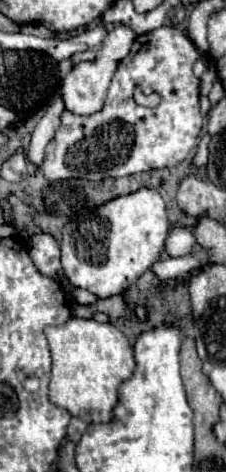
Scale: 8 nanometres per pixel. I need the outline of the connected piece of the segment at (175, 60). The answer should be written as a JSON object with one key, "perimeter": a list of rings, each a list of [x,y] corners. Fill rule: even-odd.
{"perimeter":[[[160,27],[136,37],[128,57],[112,77],[104,109],[88,117],[78,117],[70,111],[62,113],[62,125],[48,143],[46,157],[40,165],[44,177],[48,181],[72,177],[102,181],[106,177],[172,167],[184,161],[198,145],[198,135],[204,125],[198,93],[200,79],[192,73],[196,59],[200,59],[198,49],[176,27]],[[134,85],[140,85],[146,93],[160,93],[160,105],[154,109],[136,105],[132,99]]]}

